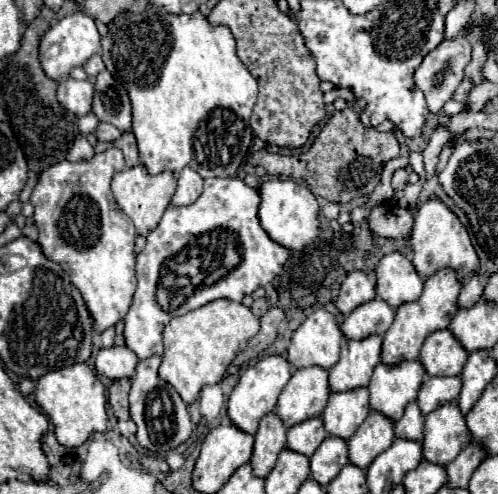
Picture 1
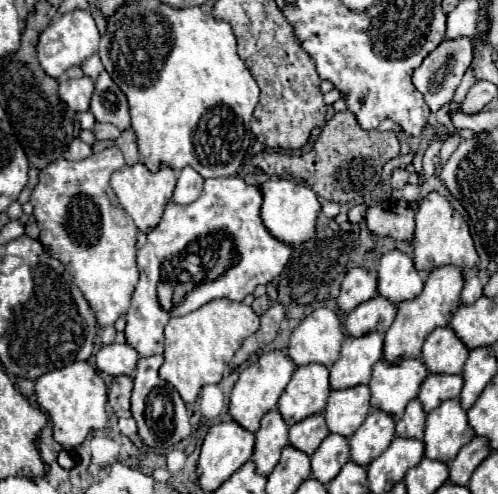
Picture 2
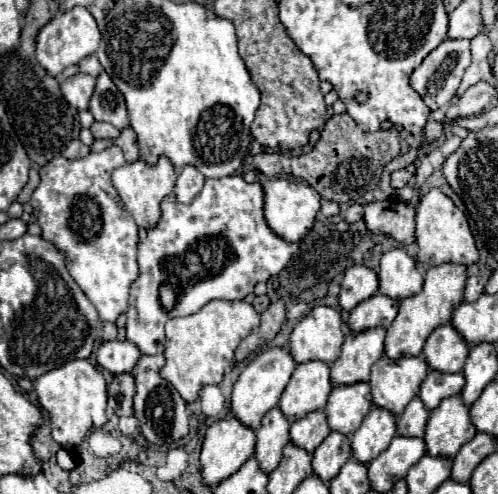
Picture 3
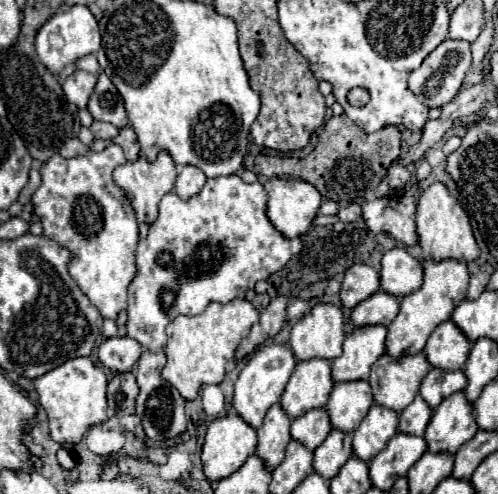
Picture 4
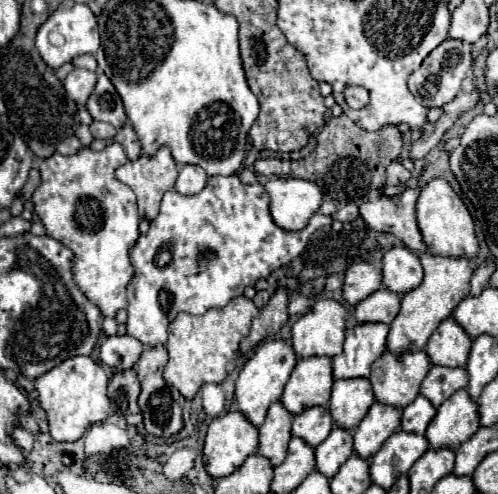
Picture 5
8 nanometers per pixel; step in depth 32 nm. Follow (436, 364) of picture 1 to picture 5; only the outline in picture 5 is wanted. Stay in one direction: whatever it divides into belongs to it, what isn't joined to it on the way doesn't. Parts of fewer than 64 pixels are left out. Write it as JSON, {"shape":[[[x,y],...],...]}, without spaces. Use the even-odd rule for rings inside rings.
{"shape":[[[452,316],[440,322],[426,344],[426,352],[432,364],[440,366],[464,366],[470,348],[472,338]]]}

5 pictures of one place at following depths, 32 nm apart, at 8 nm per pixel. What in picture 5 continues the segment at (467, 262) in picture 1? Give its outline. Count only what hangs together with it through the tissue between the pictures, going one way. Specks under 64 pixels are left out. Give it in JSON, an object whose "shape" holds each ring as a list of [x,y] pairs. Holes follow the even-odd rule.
{"shape":[[[434,178],[422,188],[416,204],[416,216],[428,252],[436,256],[468,256],[468,258],[478,254],[474,220],[466,204],[462,202],[462,198],[454,192],[454,188],[444,178]]]}

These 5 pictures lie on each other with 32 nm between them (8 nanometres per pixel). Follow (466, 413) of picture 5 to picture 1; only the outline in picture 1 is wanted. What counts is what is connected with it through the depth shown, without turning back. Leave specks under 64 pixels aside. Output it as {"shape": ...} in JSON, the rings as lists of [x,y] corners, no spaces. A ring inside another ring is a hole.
{"shape":[[[446,402],[426,416],[422,442],[426,460],[436,460],[436,464],[448,464],[470,442],[472,434],[466,426],[466,416],[462,414],[458,402]]]}

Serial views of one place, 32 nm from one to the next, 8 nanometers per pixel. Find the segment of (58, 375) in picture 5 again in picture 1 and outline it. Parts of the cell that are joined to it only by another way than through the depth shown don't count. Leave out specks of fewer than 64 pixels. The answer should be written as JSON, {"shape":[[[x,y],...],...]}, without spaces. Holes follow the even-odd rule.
{"shape":[[[86,364],[66,366],[48,372],[36,380],[36,402],[42,412],[52,420],[56,440],[66,448],[76,448],[88,440],[92,432],[104,432],[108,424],[106,416],[106,386],[98,374]]]}

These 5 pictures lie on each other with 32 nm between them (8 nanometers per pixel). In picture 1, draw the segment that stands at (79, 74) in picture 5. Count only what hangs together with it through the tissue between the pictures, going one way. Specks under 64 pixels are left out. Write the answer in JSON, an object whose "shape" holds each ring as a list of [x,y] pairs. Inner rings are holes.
{"shape":[[[66,78],[60,80],[58,86],[58,100],[68,108],[68,112],[82,116],[92,110],[92,94],[94,94],[94,84],[90,80],[74,80]]]}

